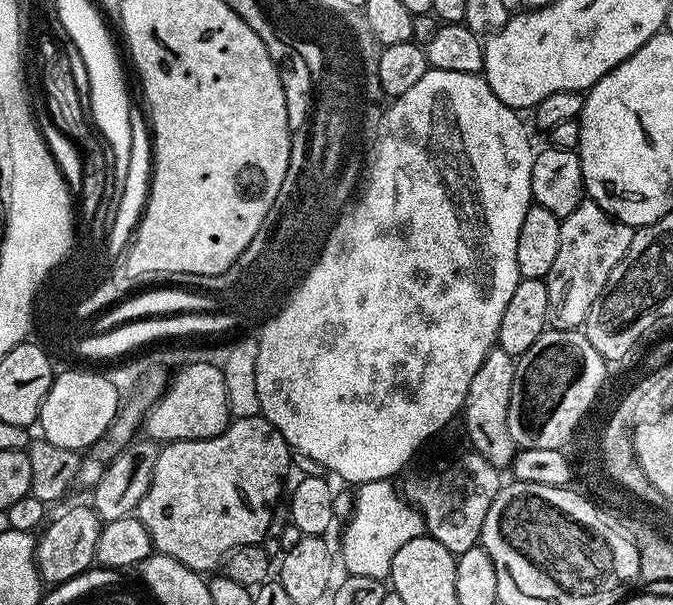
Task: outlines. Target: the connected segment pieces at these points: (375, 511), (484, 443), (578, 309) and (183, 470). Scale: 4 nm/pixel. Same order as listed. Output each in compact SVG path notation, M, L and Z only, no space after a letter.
M391 479L375 480L355 489L356 505L344 528L340 552L338 548L338 556L344 559L343 571L347 575L384 580L391 573L394 554L398 554L406 542L425 535L424 517L407 499L402 498L397 485L395 488L392 483Z
M498 346L492 347L482 358L482 366L478 366L478 374L470 381L470 390L466 390L466 398L462 409L464 432L468 435L471 451L477 452L486 462L497 470L504 470L511 465L518 451L514 438L510 438L510 390L514 390L514 374L517 357L506 354Z
M587 198L580 203L578 210L574 210L574 214L561 219L558 255L554 257L554 266L550 266L544 280L548 328L571 332L583 329L590 309L594 302L598 302L598 294L602 294L606 286L606 278L614 274L614 266L618 266L626 250L630 250L633 231L629 224L615 220Z
M260 416L236 418L220 436L208 440L174 440L161 448L164 449L161 452L159 449L152 465L152 481L138 505L139 520L157 553L170 555L199 574L208 574L233 550L263 541L272 520L272 503L280 496L284 471L290 468L288 443L267 420Z

